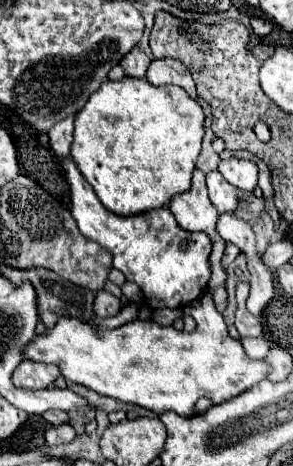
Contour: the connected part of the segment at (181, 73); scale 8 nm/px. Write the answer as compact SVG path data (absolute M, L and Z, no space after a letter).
M173 57L153 59L147 69L147 81L153 85L177 85L185 89L191 97L197 97L195 83L193 83L189 69Z

